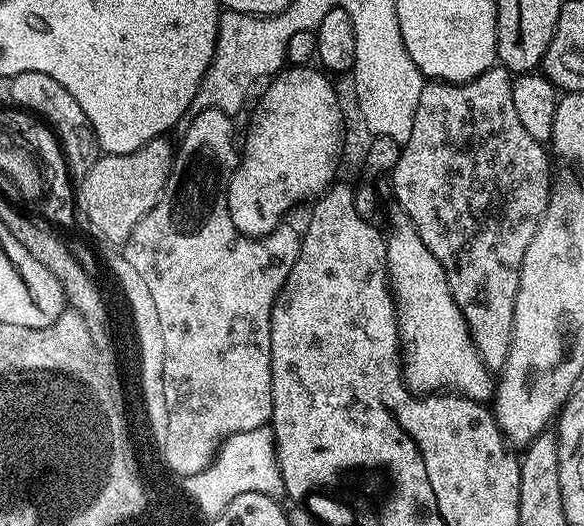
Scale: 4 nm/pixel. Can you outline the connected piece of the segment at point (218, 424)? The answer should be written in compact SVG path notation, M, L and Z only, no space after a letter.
M219 109L200 110L194 115L191 123L186 123L187 131L183 139L177 142L175 163L171 166L171 175L163 189L163 195L157 200L155 207L133 228L129 240L123 243L127 247L127 258L131 258L130 267L139 270L143 278L147 278L147 286L151 286L151 294L155 294L155 306L159 306L159 322L163 322L163 342L167 342L167 402L171 402L171 430L167 430L167 462L183 473L203 470L215 459L215 451L219 449L224 438L253 432L253 428L267 426L271 421L271 308L275 297L285 284L289 272L293 272L293 264L299 255L301 236L284 224L271 230L263 238L249 238L233 224L227 207L227 185L231 173L239 164L240 151L237 149L237 134L232 115Z

